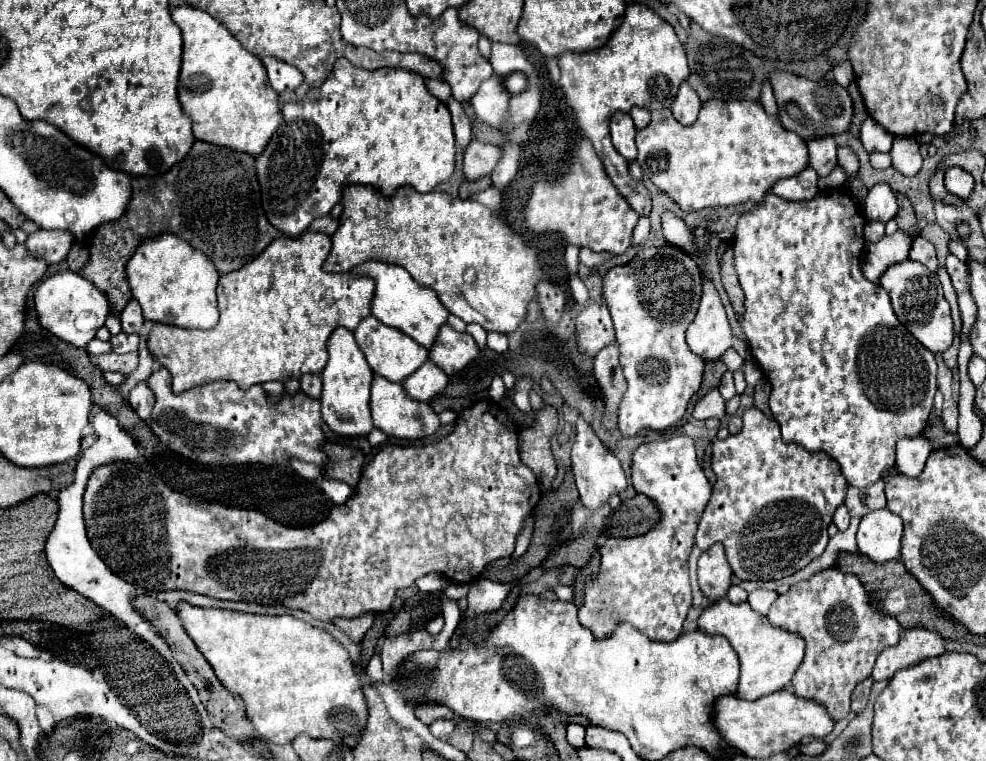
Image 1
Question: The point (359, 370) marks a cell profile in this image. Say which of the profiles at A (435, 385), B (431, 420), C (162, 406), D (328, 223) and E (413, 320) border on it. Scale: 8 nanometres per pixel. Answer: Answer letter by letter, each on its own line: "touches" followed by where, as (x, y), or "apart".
A: apart
B: touches (369, 402)
C: touches (320, 410)
D: apart
E: apart

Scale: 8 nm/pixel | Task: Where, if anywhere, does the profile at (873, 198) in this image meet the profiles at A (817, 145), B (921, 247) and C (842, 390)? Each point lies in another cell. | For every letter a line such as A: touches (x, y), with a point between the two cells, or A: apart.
A: apart
B: apart
C: touches (862, 214)

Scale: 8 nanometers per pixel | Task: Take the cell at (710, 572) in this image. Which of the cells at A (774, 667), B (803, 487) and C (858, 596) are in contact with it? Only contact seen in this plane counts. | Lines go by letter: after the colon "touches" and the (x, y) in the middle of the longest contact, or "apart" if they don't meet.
A: touches (718, 599)
B: touches (724, 554)
C: apart

